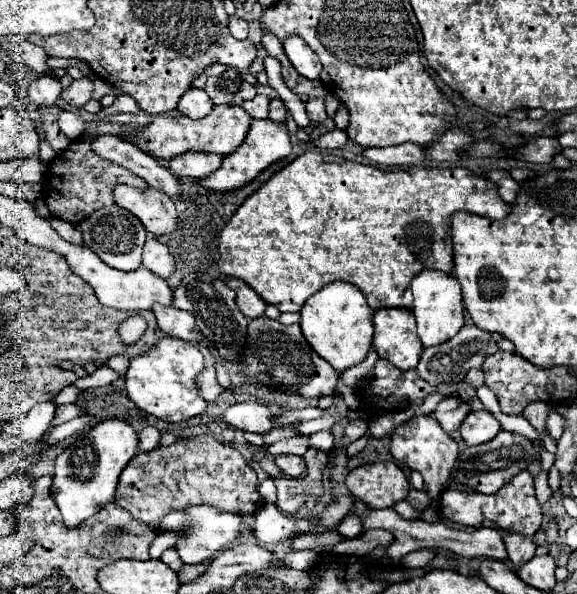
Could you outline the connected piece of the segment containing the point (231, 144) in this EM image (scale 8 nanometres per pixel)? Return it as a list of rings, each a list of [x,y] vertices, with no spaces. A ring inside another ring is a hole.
[[[214,106],[212,114],[208,118],[202,118],[200,122],[192,122],[190,118],[184,118],[176,110],[170,114],[162,114],[146,126],[144,130],[136,128],[124,128],[130,132],[130,138],[136,146],[146,148],[148,152],[154,154],[158,160],[172,160],[174,156],[182,154],[184,150],[204,150],[204,152],[216,152],[216,154],[232,154],[246,138],[248,128],[252,124],[252,116],[244,112],[240,106]]]

